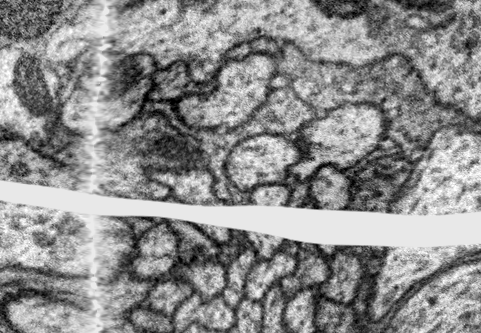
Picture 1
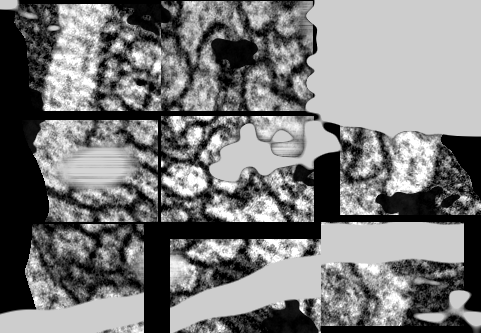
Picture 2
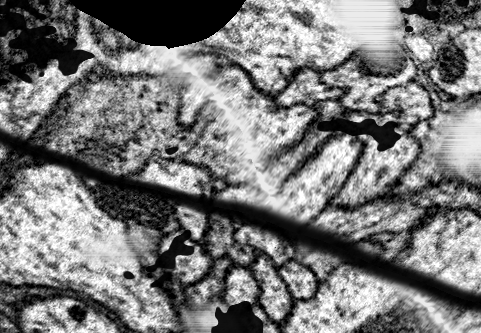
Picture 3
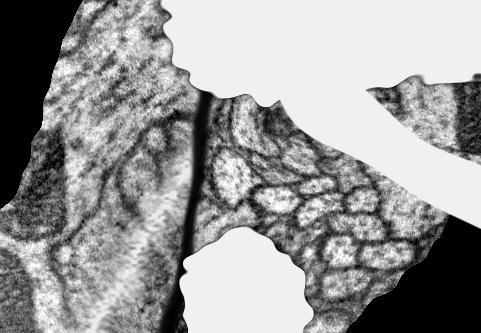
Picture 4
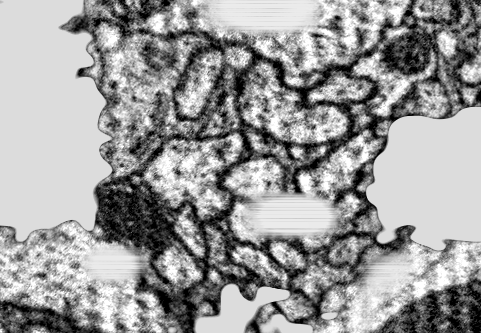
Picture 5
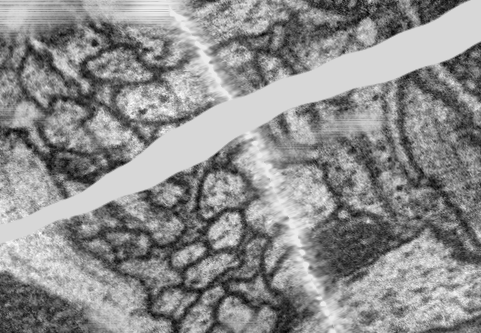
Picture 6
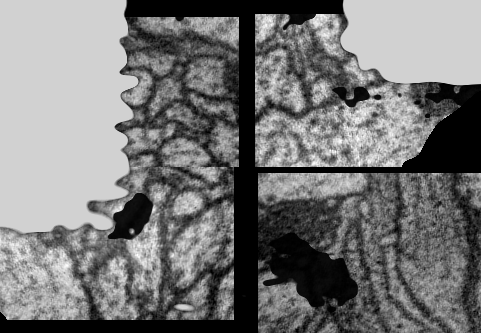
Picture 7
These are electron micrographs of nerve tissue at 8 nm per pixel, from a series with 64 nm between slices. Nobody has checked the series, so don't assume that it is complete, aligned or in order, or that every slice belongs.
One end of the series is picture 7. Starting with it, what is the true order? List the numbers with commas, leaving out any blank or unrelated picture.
7, 6, 5, 4, 3, 2, 1

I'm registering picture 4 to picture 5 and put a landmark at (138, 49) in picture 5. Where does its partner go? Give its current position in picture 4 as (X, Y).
(86, 230)

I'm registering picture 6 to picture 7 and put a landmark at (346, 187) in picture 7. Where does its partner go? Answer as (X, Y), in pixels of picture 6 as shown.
(407, 249)

